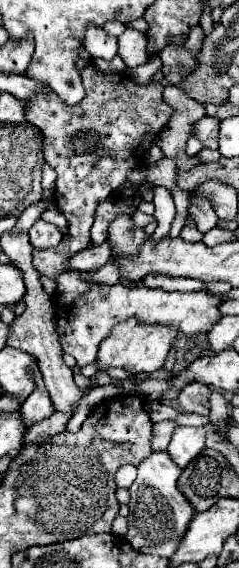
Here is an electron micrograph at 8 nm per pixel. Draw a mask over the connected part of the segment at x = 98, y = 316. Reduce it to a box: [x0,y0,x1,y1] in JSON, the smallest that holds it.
[54,271,222,367]

